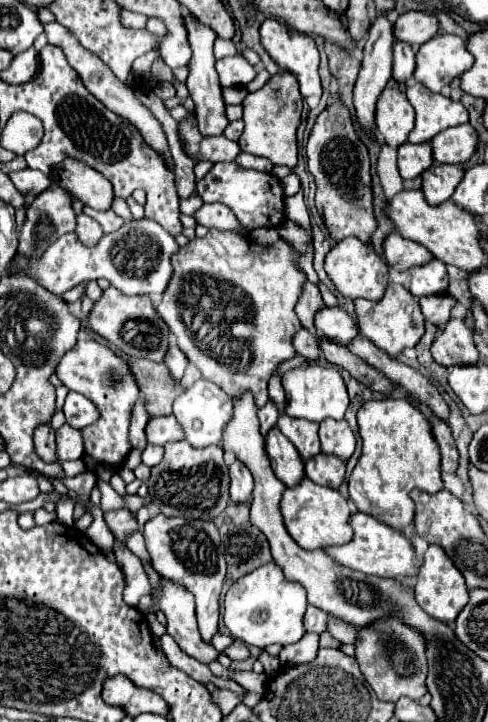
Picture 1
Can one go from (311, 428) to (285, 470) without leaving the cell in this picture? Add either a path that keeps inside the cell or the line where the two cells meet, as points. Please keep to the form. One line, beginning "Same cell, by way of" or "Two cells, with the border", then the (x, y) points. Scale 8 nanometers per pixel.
Two cells, with the border (276, 426), (294, 445), (294, 448), (297, 449), (301, 459), (304, 459), (304, 461)

